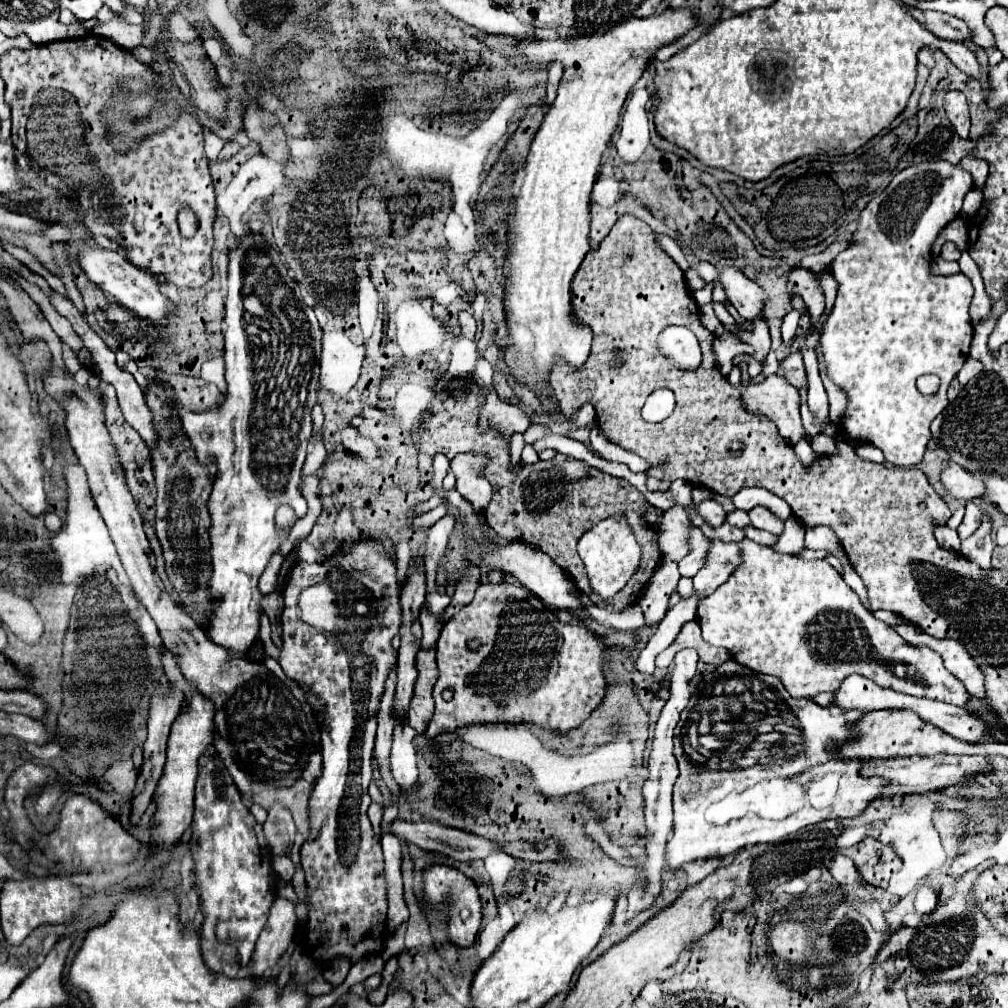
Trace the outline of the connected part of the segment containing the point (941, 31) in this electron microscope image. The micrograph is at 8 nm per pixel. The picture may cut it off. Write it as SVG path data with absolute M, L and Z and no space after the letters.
M923 11L923 27L927 31L931 31L933 35L937 35L939 39L945 41L955 41L955 43L965 43L965 41L973 41L969 27L951 15L945 13L937 13L937 11Z

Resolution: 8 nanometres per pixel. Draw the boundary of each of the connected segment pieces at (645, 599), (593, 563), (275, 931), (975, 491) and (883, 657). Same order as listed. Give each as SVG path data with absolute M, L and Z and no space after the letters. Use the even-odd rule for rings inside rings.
M663 561L655 569L655 573L653 573L651 581L647 583L647 587L641 595L641 601L639 601L647 623L659 625L663 621L669 598L677 588L679 577L681 575L677 571L677 563L673 563L673 561Z
M623 515L605 519L605 521L597 523L595 527L591 527L579 539L577 551L585 563L592 592L603 600L612 598L617 591L621 591L625 587L625 583L637 571L639 557L641 557L641 549L637 547L631 527L625 523Z
M287 897L273 899L273 905L269 909L269 921L257 939L257 947L253 953L255 967L253 967L251 975L271 973L271 967L283 955L287 945L291 943L295 927L297 927L295 907L297 905Z
M947 465L941 471L941 483L949 491L949 495L957 499L981 499L985 492L985 483L981 481L981 477L969 473L959 465Z
M747 537L737 545L741 551L737 569L713 595L705 597L697 607L697 621L707 643L729 649L737 663L753 671L777 675L793 697L811 697L821 691L833 693L845 675L857 673L881 687L889 687L901 693L929 697L957 707L967 703L969 693L965 691L965 685L943 667L941 657L929 647L911 647L901 639L901 635L897 635L893 627L875 619L833 565L827 561L803 561L793 555L781 555L771 547L759 545ZM821 613L823 625L817 621Z

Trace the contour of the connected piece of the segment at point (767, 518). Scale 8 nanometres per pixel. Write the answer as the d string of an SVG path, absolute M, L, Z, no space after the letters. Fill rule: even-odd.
M765 507L751 509L749 519L751 519L753 527L765 529L769 533L781 533L781 529L783 529L783 521L779 521L775 515L771 515L771 511L767 511Z

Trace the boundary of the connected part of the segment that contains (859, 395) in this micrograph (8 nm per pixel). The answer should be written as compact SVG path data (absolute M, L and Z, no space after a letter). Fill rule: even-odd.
M931 161L899 171L861 211L859 227L853 233L857 245L841 251L831 263L831 273L839 283L839 291L835 307L823 325L819 345L823 349L823 363L829 379L841 387L849 399L839 419L839 431L851 441L879 447L885 453L885 461L895 467L913 467L923 459L931 439L929 425L947 407L947 387L969 357L973 339L969 303L973 299L973 285L961 273L953 277L933 275L931 245L945 225L959 215L963 197L971 189L971 173L949 161ZM925 373L941 377L935 395L923 395L915 385L917 377Z

